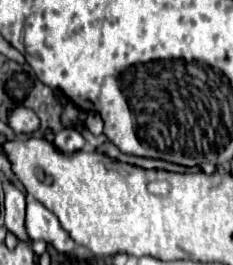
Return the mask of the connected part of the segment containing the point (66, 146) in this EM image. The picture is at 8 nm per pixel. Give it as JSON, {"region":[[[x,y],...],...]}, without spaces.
{"region":[[[62,129],[62,131],[56,133],[56,137],[54,137],[54,145],[56,145],[60,151],[72,153],[72,151],[84,149],[86,141],[84,141],[84,137],[82,137],[76,129]]]}

